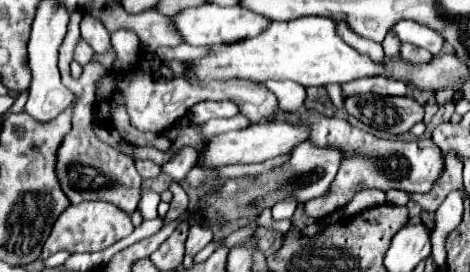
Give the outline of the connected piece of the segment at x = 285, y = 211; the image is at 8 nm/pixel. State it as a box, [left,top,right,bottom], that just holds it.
[272,202,296,220]

